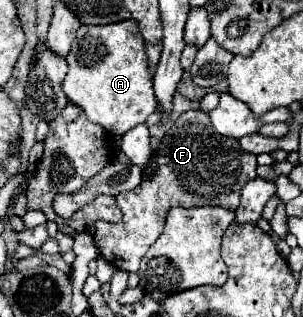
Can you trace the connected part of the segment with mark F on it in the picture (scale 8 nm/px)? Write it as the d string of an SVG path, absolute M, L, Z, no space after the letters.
M189 110L173 124L173 132L169 132L155 150L155 162L155 180L145 180L135 190L116 196L123 214L121 222L95 222L93 238L101 256L125 272L139 270L141 258L159 238L165 216L173 206L225 206L235 210L239 206L241 188L257 176L255 154L241 150L235 138L217 134L203 110Z

